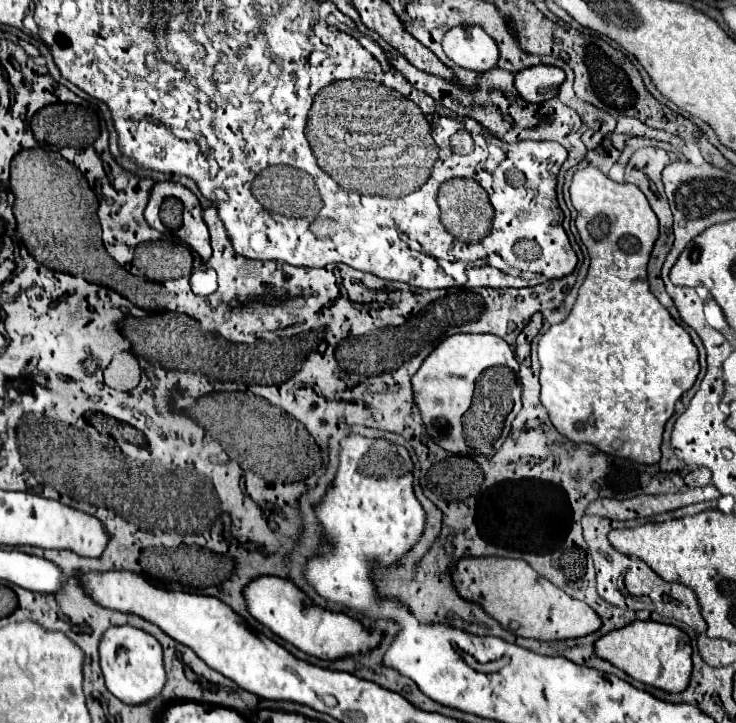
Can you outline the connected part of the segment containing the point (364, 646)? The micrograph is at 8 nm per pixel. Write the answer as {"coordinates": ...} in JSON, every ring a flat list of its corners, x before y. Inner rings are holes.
{"coordinates":[[258,576,250,580,242,590,242,598,254,620,270,628,282,640,292,642,298,650,316,658,334,660,346,654,372,650,380,642,380,634,366,632,360,622,342,612,328,612,314,606,290,580,282,580,278,576]]}

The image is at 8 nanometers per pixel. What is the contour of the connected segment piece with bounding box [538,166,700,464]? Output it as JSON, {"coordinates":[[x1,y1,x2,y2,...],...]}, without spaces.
{"coordinates":[[594,166,574,172,570,198,572,206,578,210,576,228,582,244,588,248,590,270,568,318,550,326,538,342,538,360,542,366,540,400,556,430,572,442,586,442,610,456,628,458,640,464,656,464,660,460,664,424,674,414,674,404,692,388,700,372,698,350,690,334,674,322,648,286,646,266,658,238,658,218,640,188,618,184]]}

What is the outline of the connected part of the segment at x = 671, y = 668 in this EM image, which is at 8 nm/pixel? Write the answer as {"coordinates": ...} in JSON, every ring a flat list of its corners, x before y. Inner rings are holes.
{"coordinates":[[632,622,616,632,608,632,596,642,596,654,624,670,634,680,640,680,648,686,660,688,670,694,680,694,688,688,692,678,692,648,688,636,670,624,660,622],[684,640,684,646,678,642]]}

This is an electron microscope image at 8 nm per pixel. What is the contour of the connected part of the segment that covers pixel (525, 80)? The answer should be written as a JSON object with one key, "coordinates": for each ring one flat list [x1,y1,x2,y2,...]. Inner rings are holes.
{"coordinates":[[532,66,516,74,514,86,526,102,544,102,558,94,558,88,566,80,562,68,556,66]]}

